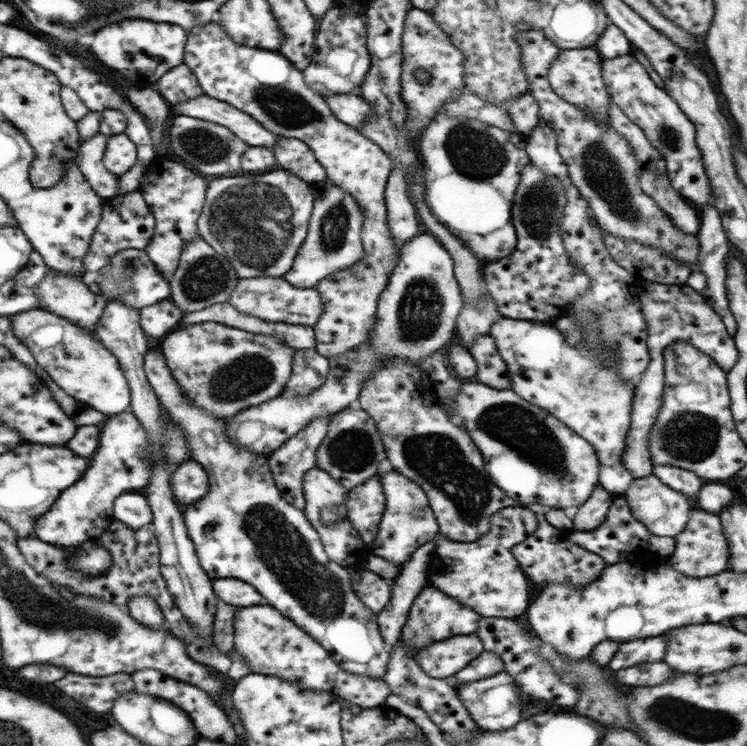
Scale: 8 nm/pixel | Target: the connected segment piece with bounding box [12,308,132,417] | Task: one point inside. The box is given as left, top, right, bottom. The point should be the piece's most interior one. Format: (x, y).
(87, 370)

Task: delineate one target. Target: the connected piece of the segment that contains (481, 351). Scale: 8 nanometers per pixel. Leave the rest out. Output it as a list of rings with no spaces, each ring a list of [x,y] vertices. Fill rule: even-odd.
[[[489,334],[476,338],[468,350],[477,363],[478,383],[498,390],[510,389],[510,373],[506,362],[499,356],[496,341]]]

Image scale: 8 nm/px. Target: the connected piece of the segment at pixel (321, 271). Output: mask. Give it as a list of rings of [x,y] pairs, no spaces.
[[[320,181],[311,184],[314,195],[312,217],[309,221],[307,229],[307,238],[298,250],[298,256],[294,260],[292,268],[282,276],[289,284],[295,288],[302,289],[316,289],[317,285],[330,275],[341,273],[351,273],[351,268],[358,266],[364,259],[365,251],[362,243],[362,230],[365,220],[364,211],[360,205],[356,203],[354,196],[350,195],[348,191],[344,191],[342,187],[332,183],[332,181]]]

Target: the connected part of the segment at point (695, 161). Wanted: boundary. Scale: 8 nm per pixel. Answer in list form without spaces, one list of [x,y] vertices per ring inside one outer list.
[[[633,54],[604,58],[602,79],[611,101],[624,111],[630,121],[644,130],[650,145],[660,151],[672,187],[698,209],[711,204],[714,193],[706,175],[702,153],[696,145],[696,124],[682,111],[676,100],[652,80],[645,66]]]

